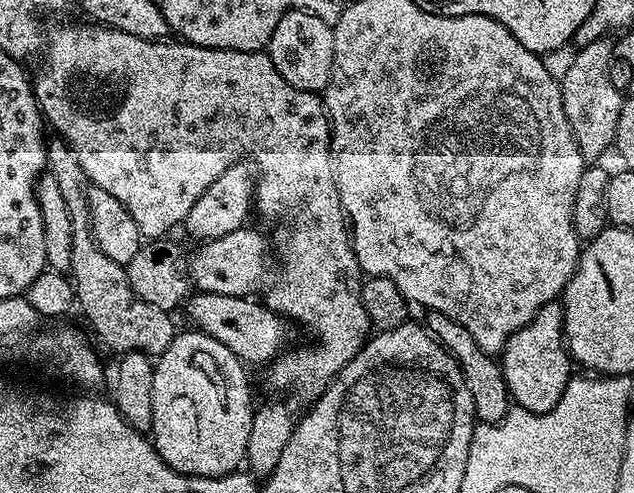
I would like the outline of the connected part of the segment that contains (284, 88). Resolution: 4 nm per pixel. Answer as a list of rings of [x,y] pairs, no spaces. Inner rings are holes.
[[[87,24],[91,26],[59,26],[51,34],[51,39],[46,39],[47,55],[43,58],[43,67],[39,75],[34,75],[33,89],[35,99],[39,101],[39,108],[43,112],[46,125],[56,130],[58,137],[67,143],[73,152],[77,152],[77,160],[81,160],[81,168],[85,172],[88,183],[91,186],[101,188],[109,192],[109,196],[119,200],[137,220],[137,228],[140,235],[147,240],[159,240],[170,232],[174,226],[178,227],[189,216],[189,208],[197,204],[197,200],[235,162],[250,156],[257,167],[255,180],[255,204],[254,209],[263,218],[276,218],[279,227],[273,234],[273,246],[279,249],[279,275],[271,287],[268,285],[265,304],[270,310],[283,315],[284,319],[292,323],[304,322],[309,333],[315,337],[312,346],[303,346],[300,350],[288,349],[279,355],[274,362],[266,367],[267,382],[275,390],[292,390],[303,398],[314,400],[323,395],[324,390],[330,386],[331,381],[339,375],[357,356],[359,349],[366,344],[373,327],[363,303],[363,284],[365,275],[359,268],[359,261],[355,255],[355,246],[351,242],[351,231],[347,221],[347,215],[343,212],[341,196],[335,179],[335,169],[331,159],[331,123],[327,121],[327,108],[324,99],[313,91],[303,91],[287,83],[281,73],[274,67],[273,60],[267,52],[254,50],[253,52],[241,52],[240,50],[214,50],[204,46],[194,46],[191,42],[182,40],[160,40],[157,38],[142,38],[133,36],[129,32],[121,32],[112,26],[102,24]]]

